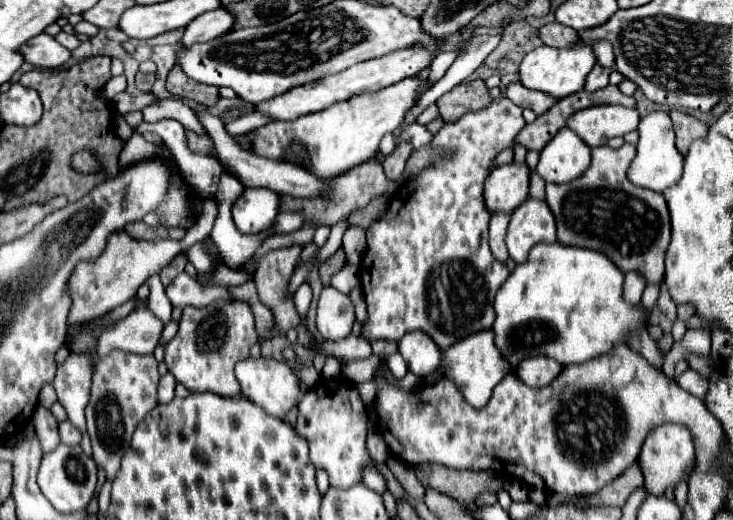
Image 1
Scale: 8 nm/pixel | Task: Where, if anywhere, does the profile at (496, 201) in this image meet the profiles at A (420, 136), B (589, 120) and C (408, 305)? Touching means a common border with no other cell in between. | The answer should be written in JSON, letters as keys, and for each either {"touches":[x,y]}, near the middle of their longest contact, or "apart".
{"A":"apart","B":"apart","C":{"touches":[483,193]}}

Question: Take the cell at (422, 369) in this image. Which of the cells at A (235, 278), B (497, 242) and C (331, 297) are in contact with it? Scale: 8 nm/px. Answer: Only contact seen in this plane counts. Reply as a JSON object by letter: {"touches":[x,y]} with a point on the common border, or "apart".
{"A":"apart","B":"apart","C":"apart"}

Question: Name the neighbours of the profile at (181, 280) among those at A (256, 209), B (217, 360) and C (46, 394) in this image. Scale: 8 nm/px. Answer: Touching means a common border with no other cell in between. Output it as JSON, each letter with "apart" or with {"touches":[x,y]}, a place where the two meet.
{"A":"apart","B":{"touches":[208,305]},"C":"apart"}

